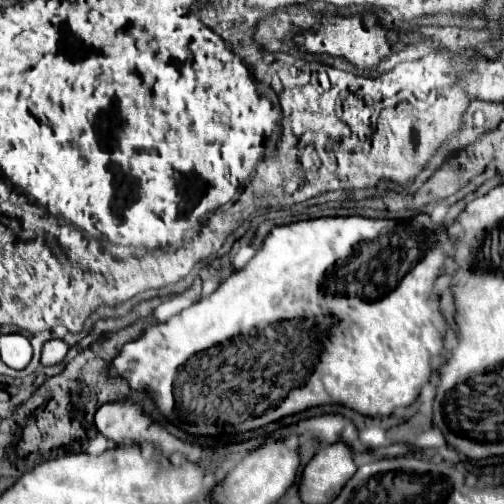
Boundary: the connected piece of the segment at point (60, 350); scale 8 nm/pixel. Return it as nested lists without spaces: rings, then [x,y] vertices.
[[[47,340],[43,344],[43,352],[41,352],[41,364],[43,366],[53,366],[53,364],[59,364],[65,354],[67,354],[69,346],[63,342],[63,340]]]

